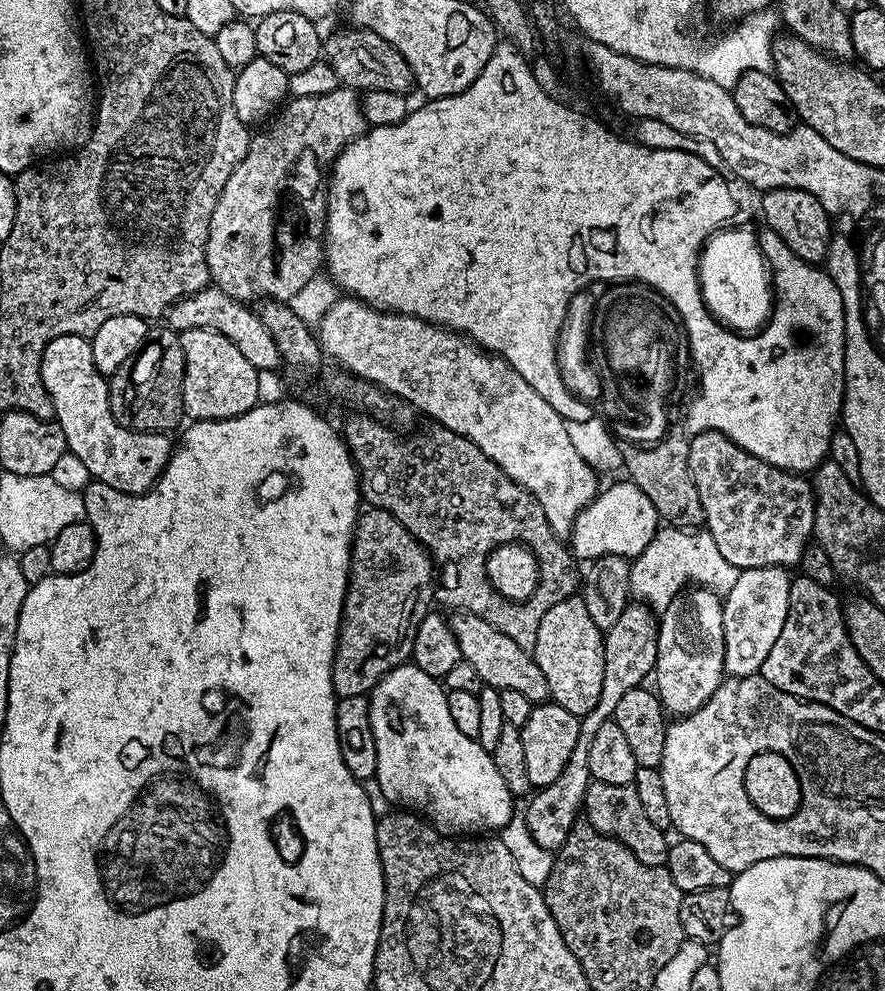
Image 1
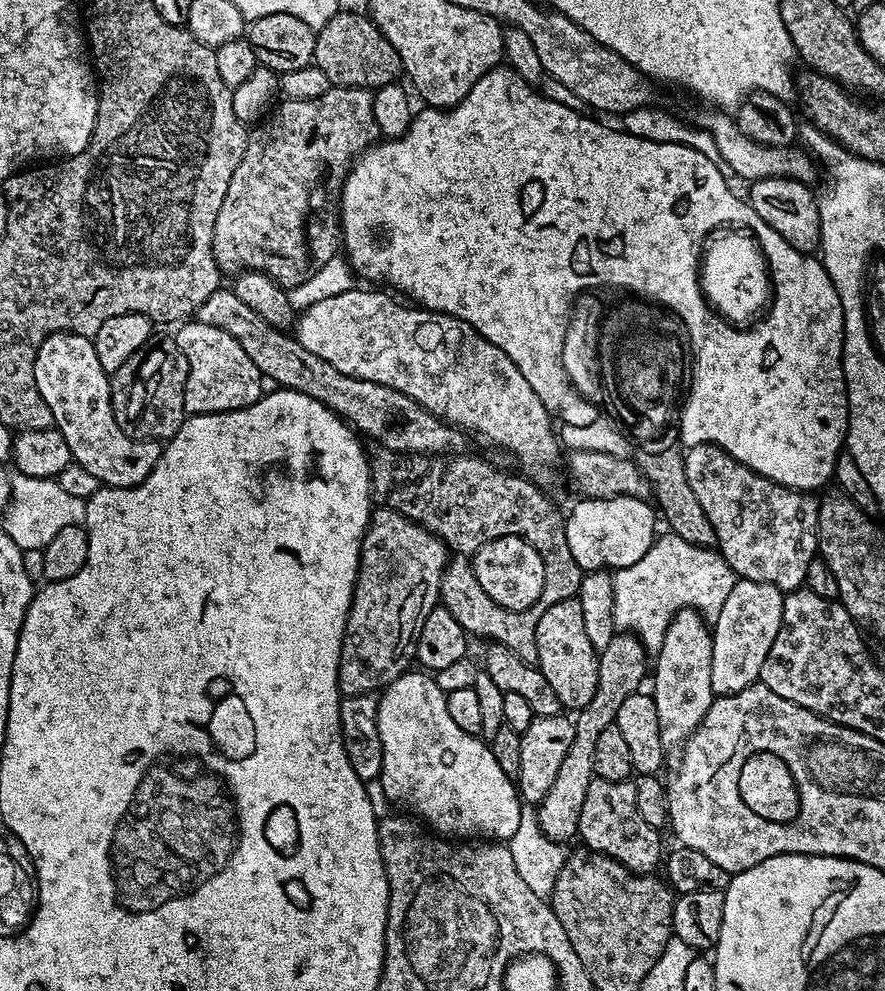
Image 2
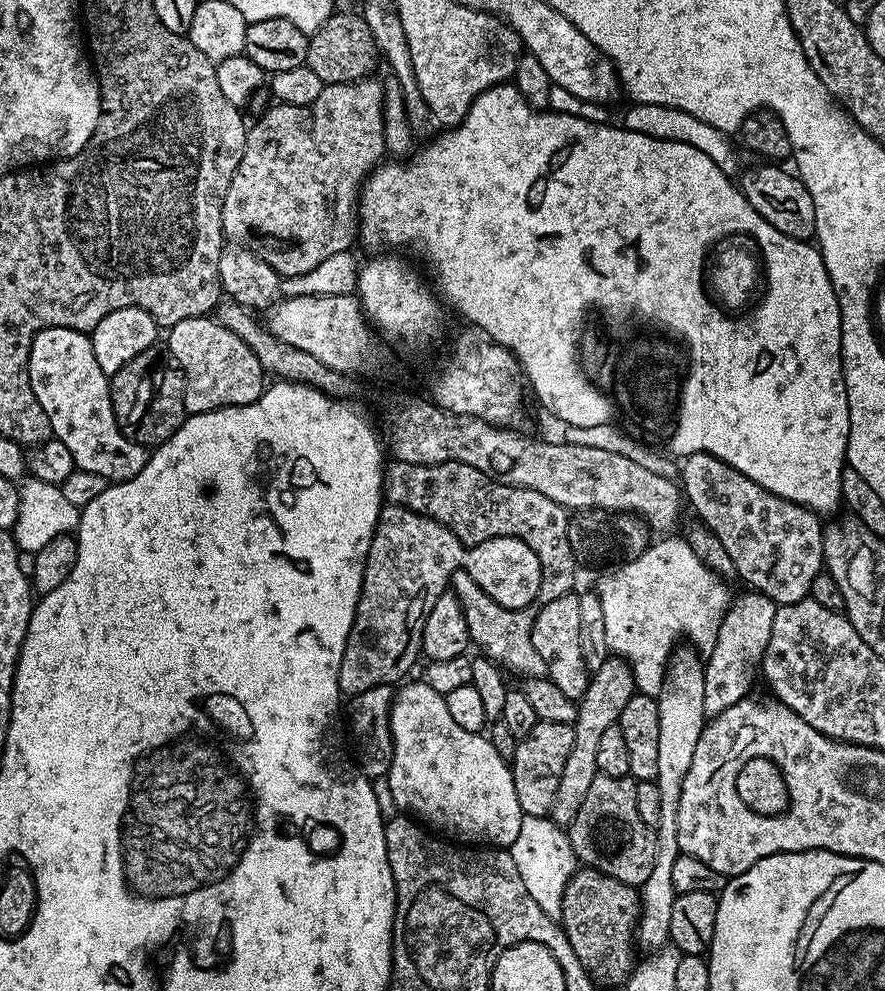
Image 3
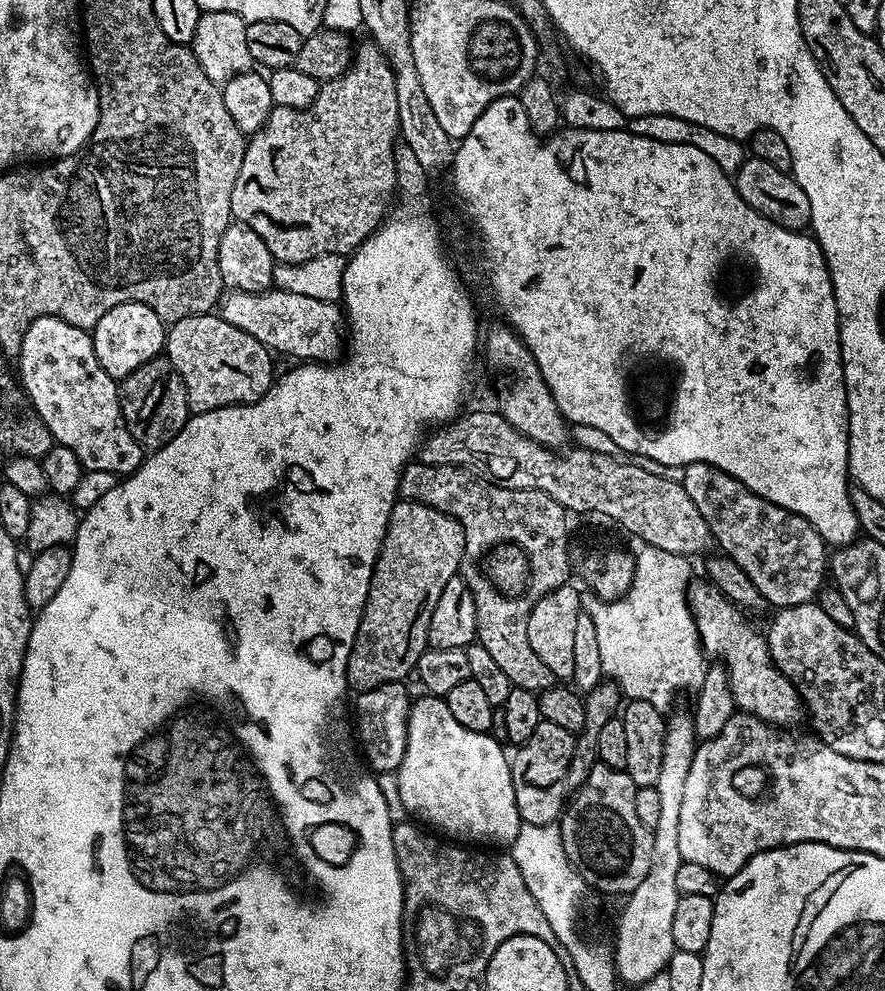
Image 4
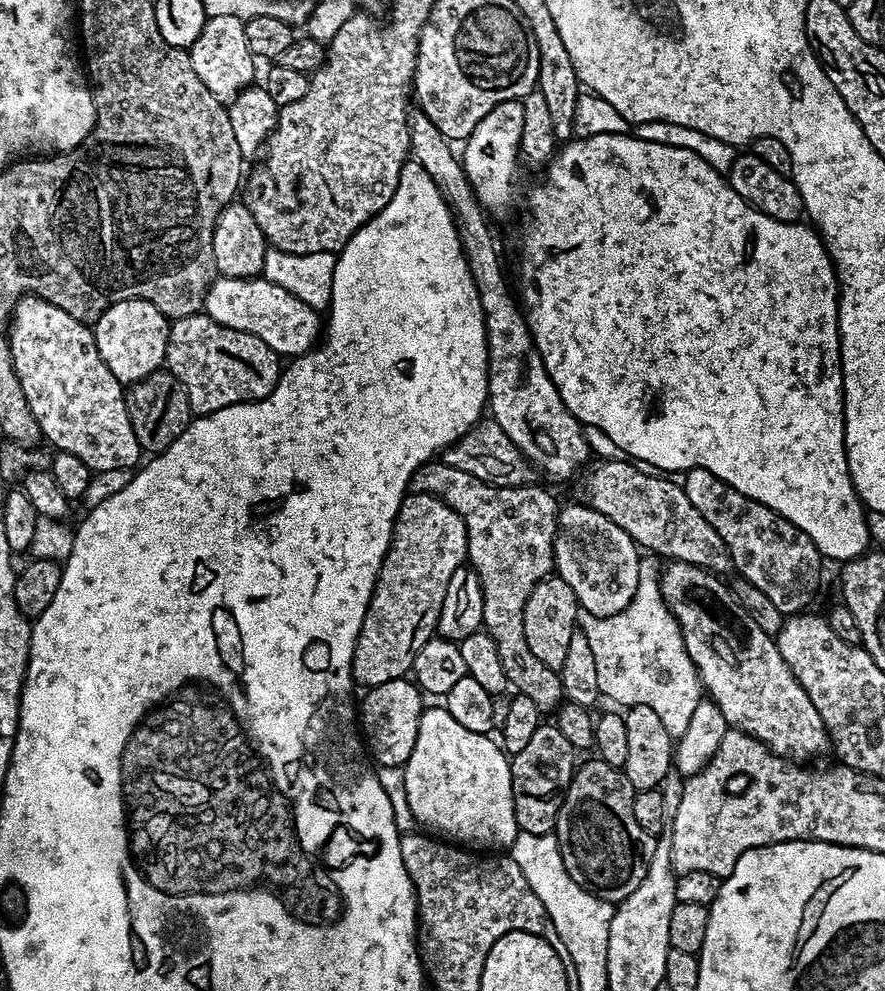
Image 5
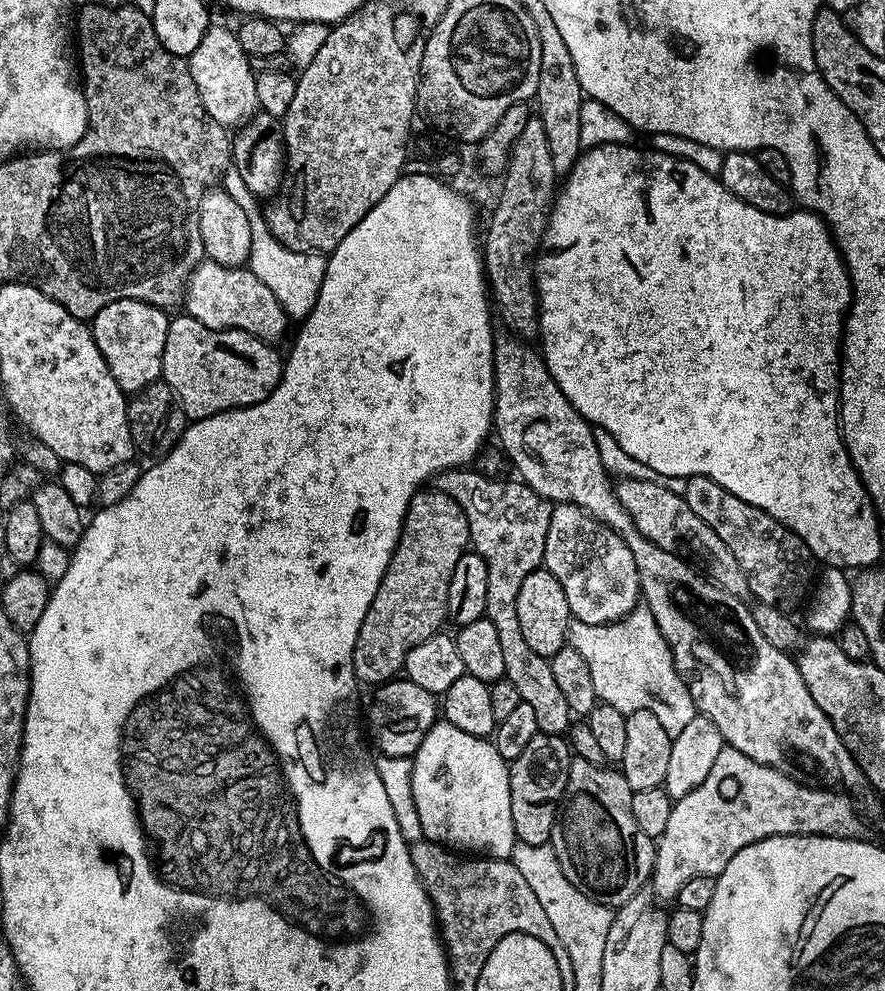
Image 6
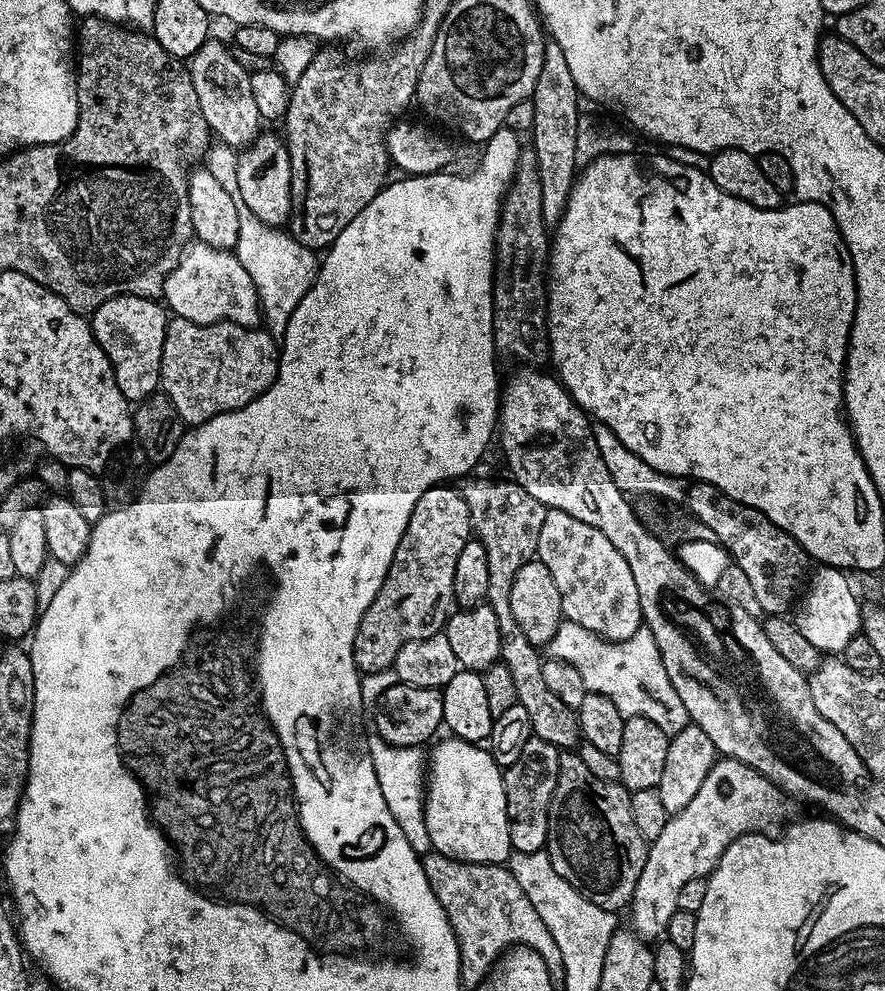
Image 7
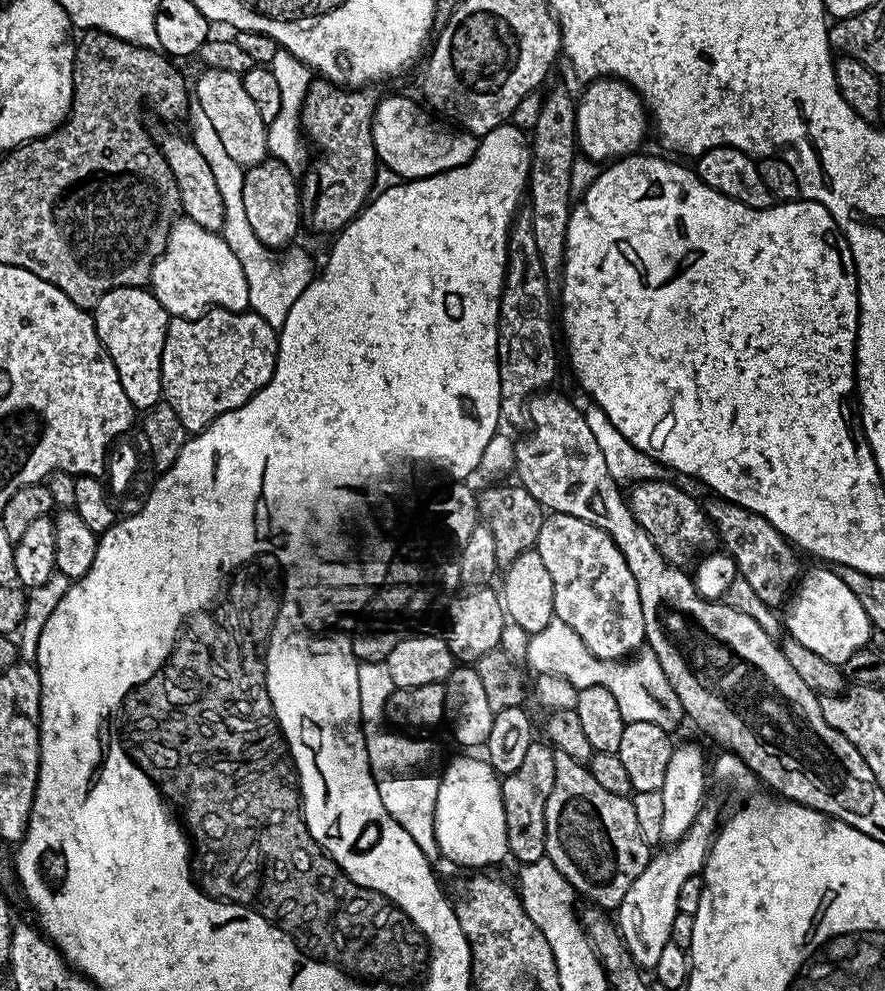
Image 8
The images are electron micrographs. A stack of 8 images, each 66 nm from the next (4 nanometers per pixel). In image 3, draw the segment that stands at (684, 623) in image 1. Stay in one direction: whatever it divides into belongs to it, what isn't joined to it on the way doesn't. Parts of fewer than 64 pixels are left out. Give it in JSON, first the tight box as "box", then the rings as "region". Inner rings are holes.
{"box":[636,646,706,950],"region":[[[680,646],[673,651],[662,682],[662,690],[656,697],[658,774],[655,782],[658,794],[662,798],[662,807],[654,829],[654,870],[650,870],[650,878],[646,878],[646,882],[639,889],[640,919],[636,925],[639,947],[641,944],[644,948],[650,948],[648,950],[659,950],[669,943],[670,910],[674,910],[674,902],[678,895],[674,890],[674,862],[682,855],[678,846],[678,802],[682,798],[682,782],[686,782],[686,770],[690,770],[690,762],[694,762],[694,750],[698,746],[698,738],[702,738],[702,730],[706,723],[703,710],[705,661],[691,647],[688,648]]]}

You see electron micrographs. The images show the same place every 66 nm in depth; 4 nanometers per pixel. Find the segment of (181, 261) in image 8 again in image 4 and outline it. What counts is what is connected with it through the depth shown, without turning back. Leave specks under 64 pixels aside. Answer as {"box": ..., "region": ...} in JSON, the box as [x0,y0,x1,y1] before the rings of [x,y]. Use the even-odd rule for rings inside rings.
{"box":[218,290,346,362],"region":[[[279,290],[260,293],[229,291],[219,301],[218,315],[226,322],[246,330],[273,353],[293,356],[296,362],[332,362],[341,355],[342,333],[346,317],[339,303],[318,298],[305,298]]]}

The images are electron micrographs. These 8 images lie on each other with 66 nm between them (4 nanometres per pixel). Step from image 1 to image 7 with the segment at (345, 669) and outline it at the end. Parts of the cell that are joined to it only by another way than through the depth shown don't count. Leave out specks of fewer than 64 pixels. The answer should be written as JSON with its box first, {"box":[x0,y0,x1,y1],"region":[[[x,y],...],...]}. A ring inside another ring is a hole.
{"box":[354,486,473,662],"region":[[[437,486],[426,490],[426,494],[418,498],[414,514],[410,514],[410,522],[402,534],[402,542],[398,542],[398,550],[394,550],[394,562],[390,562],[382,590],[378,590],[374,602],[370,602],[366,614],[362,614],[362,622],[354,638],[357,661],[364,662],[369,656],[372,660],[392,662],[406,642],[418,642],[422,638],[443,633],[454,611],[454,566],[458,566],[458,554],[462,554],[462,546],[466,546],[473,535],[470,506],[466,506],[463,491],[459,487],[452,487],[456,486]]]}

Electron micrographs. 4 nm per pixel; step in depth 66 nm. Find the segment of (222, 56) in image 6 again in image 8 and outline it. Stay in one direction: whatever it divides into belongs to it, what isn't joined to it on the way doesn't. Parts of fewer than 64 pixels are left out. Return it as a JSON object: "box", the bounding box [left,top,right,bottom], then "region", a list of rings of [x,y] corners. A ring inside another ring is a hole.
{"box":[194,67,269,168],"region":[[[207,67],[201,72],[196,84],[194,80],[194,100],[202,106],[206,118],[210,118],[210,126],[217,131],[226,154],[245,168],[260,164],[269,155],[267,124],[262,114],[258,114],[250,94],[246,94],[243,75]]]}

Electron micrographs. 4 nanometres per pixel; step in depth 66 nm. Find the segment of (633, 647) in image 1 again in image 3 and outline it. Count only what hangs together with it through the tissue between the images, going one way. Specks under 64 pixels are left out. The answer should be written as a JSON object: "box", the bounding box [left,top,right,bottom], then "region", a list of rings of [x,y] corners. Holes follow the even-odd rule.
{"box":[550,655,637,826],"region":[[[609,655],[608,660],[589,675],[586,694],[582,694],[577,703],[576,720],[572,723],[574,746],[566,757],[566,770],[562,770],[562,782],[558,782],[558,790],[554,794],[550,819],[555,824],[567,826],[574,822],[574,817],[586,798],[586,790],[590,790],[590,782],[594,782],[598,775],[598,745],[602,742],[602,734],[605,730],[610,730],[610,726],[619,724],[622,710],[626,710],[626,702],[630,702],[634,695],[637,695],[634,674],[628,661],[618,656]]]}

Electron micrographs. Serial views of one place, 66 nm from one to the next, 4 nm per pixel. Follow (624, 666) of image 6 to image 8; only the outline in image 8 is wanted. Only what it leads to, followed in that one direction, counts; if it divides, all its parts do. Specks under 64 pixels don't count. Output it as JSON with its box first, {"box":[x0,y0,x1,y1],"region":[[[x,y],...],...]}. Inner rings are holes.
{"box":[526,618,685,730],"region":[[[554,618],[546,630],[529,635],[526,664],[529,669],[533,668],[533,673],[541,676],[554,674],[566,678],[577,690],[586,686],[602,686],[610,690],[625,722],[654,722],[654,726],[675,730],[680,720],[685,719],[682,702],[678,702],[678,694],[674,694],[674,686],[670,686],[666,678],[662,662],[658,662],[650,650],[637,651],[631,658],[623,660],[603,660],[586,650],[586,642],[582,642],[566,622]]]}

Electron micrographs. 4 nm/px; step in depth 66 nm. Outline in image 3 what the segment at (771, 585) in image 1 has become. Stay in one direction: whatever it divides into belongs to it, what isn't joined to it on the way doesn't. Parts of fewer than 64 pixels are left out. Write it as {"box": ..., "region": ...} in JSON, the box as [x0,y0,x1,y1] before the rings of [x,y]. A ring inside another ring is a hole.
{"box":[703,590,778,718],"region":[[[755,590],[745,593],[737,601],[735,599],[729,605],[728,611],[724,613],[723,622],[720,623],[719,632],[716,635],[714,650],[708,653],[704,665],[705,701],[703,710],[705,717],[708,718],[717,716],[749,695],[748,680],[752,674],[749,666],[763,659],[766,646],[770,642],[774,614],[778,606],[768,596]]]}

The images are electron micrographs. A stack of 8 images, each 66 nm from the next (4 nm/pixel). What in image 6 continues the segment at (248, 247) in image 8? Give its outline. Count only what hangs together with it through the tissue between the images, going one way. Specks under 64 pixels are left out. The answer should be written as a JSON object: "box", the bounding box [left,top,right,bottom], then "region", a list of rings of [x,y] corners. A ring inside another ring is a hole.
{"box":[222,166,327,321],"region":[[[229,166],[222,174],[222,188],[228,192],[230,198],[238,202],[243,210],[246,210],[246,217],[250,220],[250,231],[253,234],[253,241],[250,244],[250,254],[246,265],[248,271],[255,274],[258,282],[278,298],[278,302],[284,308],[293,321],[303,321],[318,294],[322,290],[322,278],[326,274],[327,259],[319,252],[292,252],[268,228],[268,221],[262,208],[259,208],[257,197],[253,196],[250,190],[246,190],[246,182],[242,182],[242,174],[238,174],[235,166]]]}

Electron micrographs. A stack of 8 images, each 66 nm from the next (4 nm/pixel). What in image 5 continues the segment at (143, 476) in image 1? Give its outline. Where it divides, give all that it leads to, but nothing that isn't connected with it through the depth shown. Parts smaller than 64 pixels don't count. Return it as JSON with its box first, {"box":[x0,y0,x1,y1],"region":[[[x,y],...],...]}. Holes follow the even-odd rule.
{"box":[7,296,142,473],"region":[[[23,296],[16,303],[10,317],[11,324],[12,330],[7,333],[7,338],[14,370],[26,394],[26,402],[41,428],[43,439],[48,444],[52,443],[53,449],[74,454],[74,458],[82,458],[82,462],[86,462],[93,473],[135,469],[141,463],[142,449],[126,410],[125,389],[116,381],[114,374],[110,374],[106,362],[102,362],[95,331],[78,318],[70,318],[66,310],[58,310],[58,306],[37,296]]]}

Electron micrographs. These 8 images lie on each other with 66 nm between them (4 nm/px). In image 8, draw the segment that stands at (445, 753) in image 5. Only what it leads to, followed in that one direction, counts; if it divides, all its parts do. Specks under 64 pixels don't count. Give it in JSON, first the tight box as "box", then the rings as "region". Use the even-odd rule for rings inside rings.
{"box":[434,754,509,870],"region":[[[460,754],[464,756],[456,756],[448,765],[443,765],[442,775],[440,777],[440,786],[438,788],[438,802],[434,806],[434,838],[438,838],[438,846],[440,847],[440,856],[448,859],[452,864],[461,864],[464,868],[472,868],[468,870],[488,870],[491,864],[500,864],[505,859],[509,859],[508,839],[506,838],[506,810],[502,810],[502,790],[500,789],[501,777],[493,770],[487,759],[476,757],[476,754]]]}

